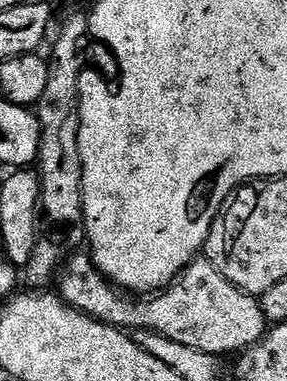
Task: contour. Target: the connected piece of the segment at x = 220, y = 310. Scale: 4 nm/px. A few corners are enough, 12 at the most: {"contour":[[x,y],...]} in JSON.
{"contour":[[88,254],[59,295],[109,327],[224,357],[267,334],[260,298],[198,257],[134,297]]}

